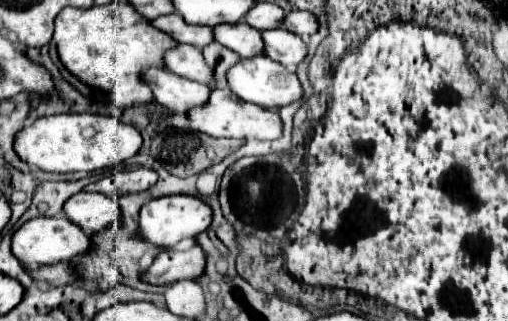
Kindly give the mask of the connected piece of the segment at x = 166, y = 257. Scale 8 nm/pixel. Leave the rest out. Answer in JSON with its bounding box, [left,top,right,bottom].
[143,245,205,285]

